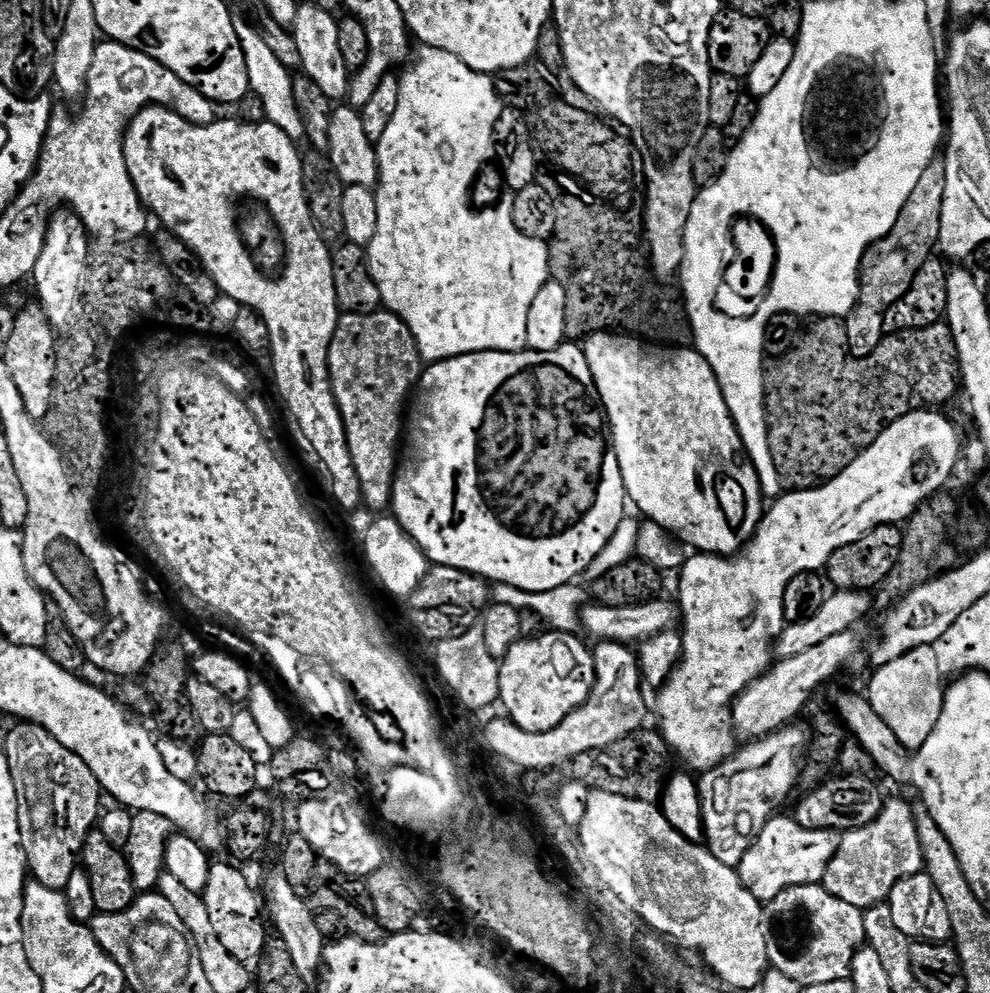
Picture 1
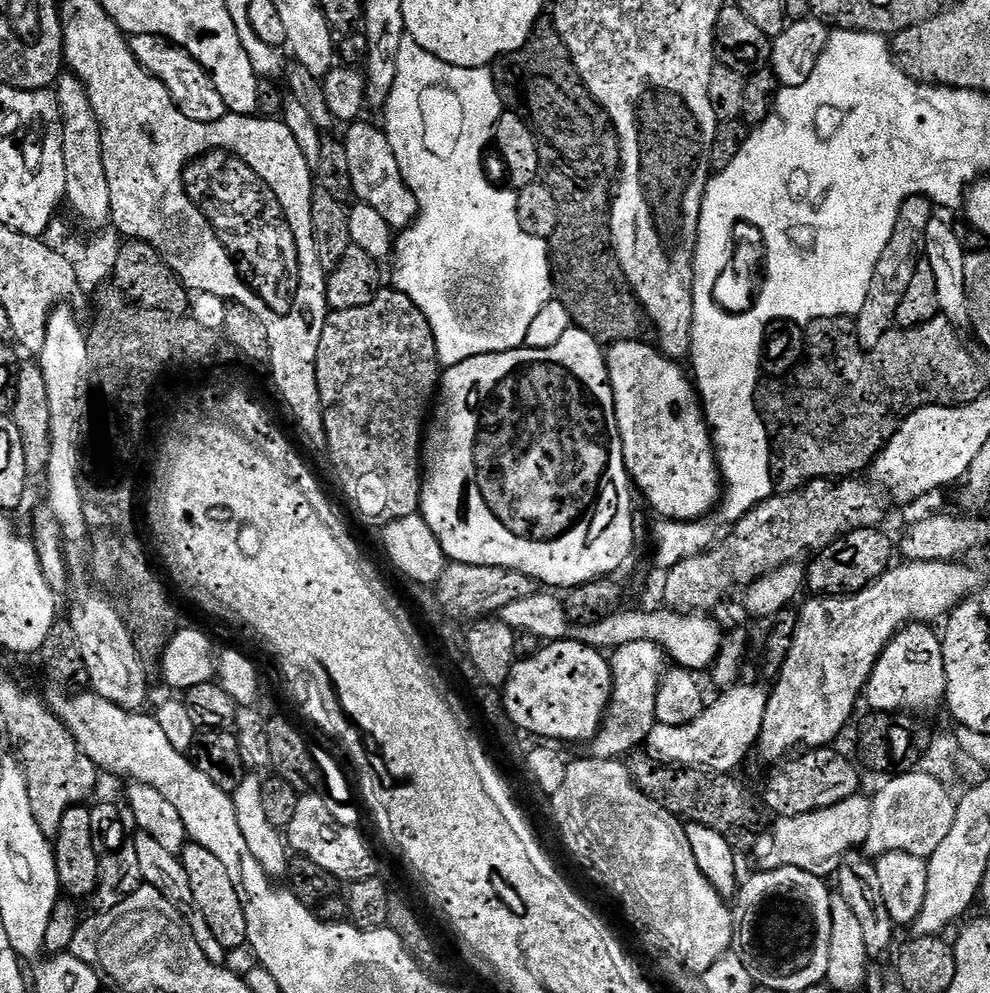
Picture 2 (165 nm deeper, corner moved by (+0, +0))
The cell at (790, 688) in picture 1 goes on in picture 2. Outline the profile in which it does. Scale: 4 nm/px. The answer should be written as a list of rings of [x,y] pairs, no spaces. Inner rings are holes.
[[[737,682],[731,687],[725,687],[716,701],[709,703],[694,722],[682,726],[666,726],[655,724],[650,730],[646,741],[646,748],[651,755],[661,762],[675,764],[677,766],[691,766],[698,769],[711,770],[714,772],[735,773],[736,767],[748,756],[748,751],[757,747],[762,730],[762,718],[766,718],[766,706],[770,695],[766,687],[759,688],[756,684],[744,684]]]

